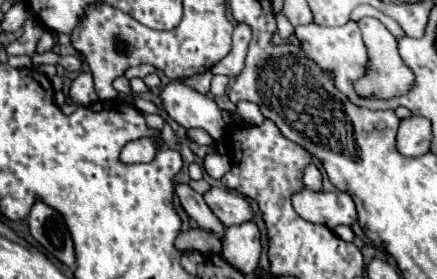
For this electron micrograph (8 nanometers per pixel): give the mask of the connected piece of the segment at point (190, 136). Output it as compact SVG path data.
M190 128L190 130L186 130L186 140L194 142L194 144L200 144L200 146L210 146L210 142L212 142L208 132L202 130L202 128Z

